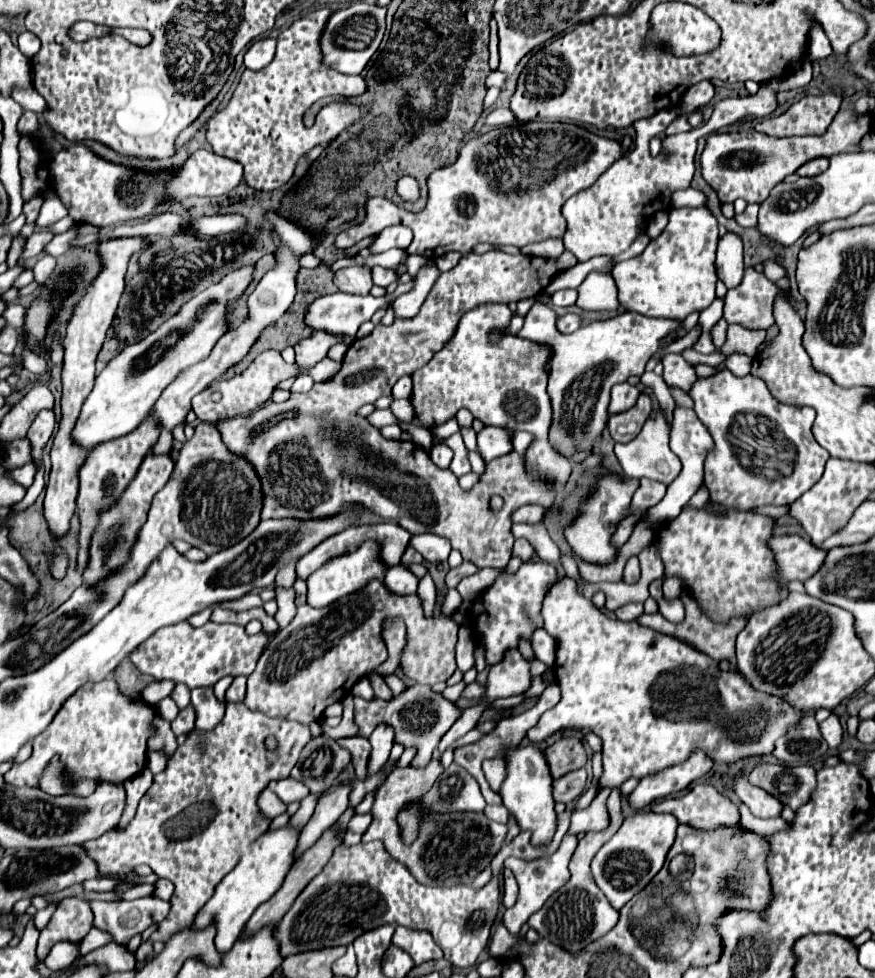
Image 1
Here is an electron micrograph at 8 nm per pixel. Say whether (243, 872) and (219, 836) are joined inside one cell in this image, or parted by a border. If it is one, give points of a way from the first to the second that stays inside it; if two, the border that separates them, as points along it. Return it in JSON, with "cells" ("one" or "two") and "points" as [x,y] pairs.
{"cells":"two","points":[[191,927],[199,910],[213,896],[217,884],[224,880],[225,876],[237,866],[239,860],[251,849],[253,842],[268,831]]}

